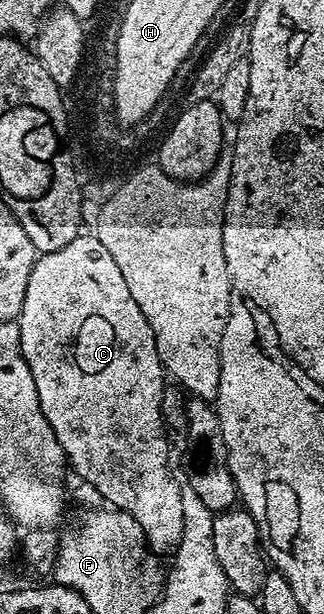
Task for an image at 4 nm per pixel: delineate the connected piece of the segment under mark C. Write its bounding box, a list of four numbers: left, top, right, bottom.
[16,232,183,555]

